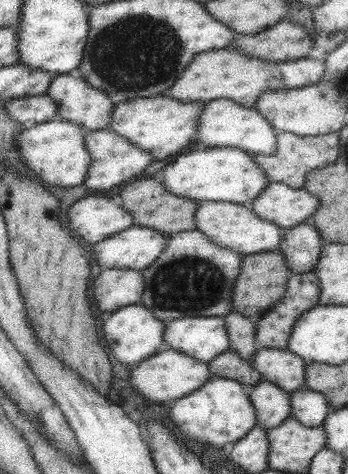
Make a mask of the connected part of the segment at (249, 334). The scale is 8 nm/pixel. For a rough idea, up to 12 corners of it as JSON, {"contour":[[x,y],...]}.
{"contour":[[234,311],[222,317],[231,350],[252,360],[255,322]]}

